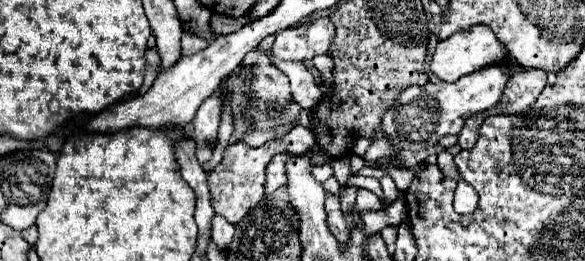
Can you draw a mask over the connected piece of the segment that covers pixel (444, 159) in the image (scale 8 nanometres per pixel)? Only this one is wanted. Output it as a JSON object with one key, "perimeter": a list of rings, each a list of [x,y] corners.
{"perimeter":[[[441,151],[437,155],[437,167],[441,169],[443,175],[449,175],[449,177],[455,177],[457,179],[457,169],[455,169],[455,161],[453,161],[453,155],[449,151]]]}

